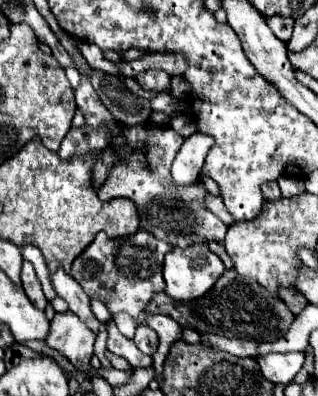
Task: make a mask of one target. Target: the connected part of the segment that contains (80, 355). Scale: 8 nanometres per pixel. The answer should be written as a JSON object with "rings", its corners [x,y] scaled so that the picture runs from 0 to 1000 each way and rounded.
{"rings":[[[220,783],[201,793],[176,793],[157,813],[157,843],[145,854],[151,874],[176,879],[182,889],[195,889],[239,929],[270,929],[270,939],[289,949],[283,939],[283,899],[289,899],[289,879],[296,879],[296,859],[302,843],[289,833],[277,833],[277,818],[264,808],[252,808],[239,793],[226,793]]]}

